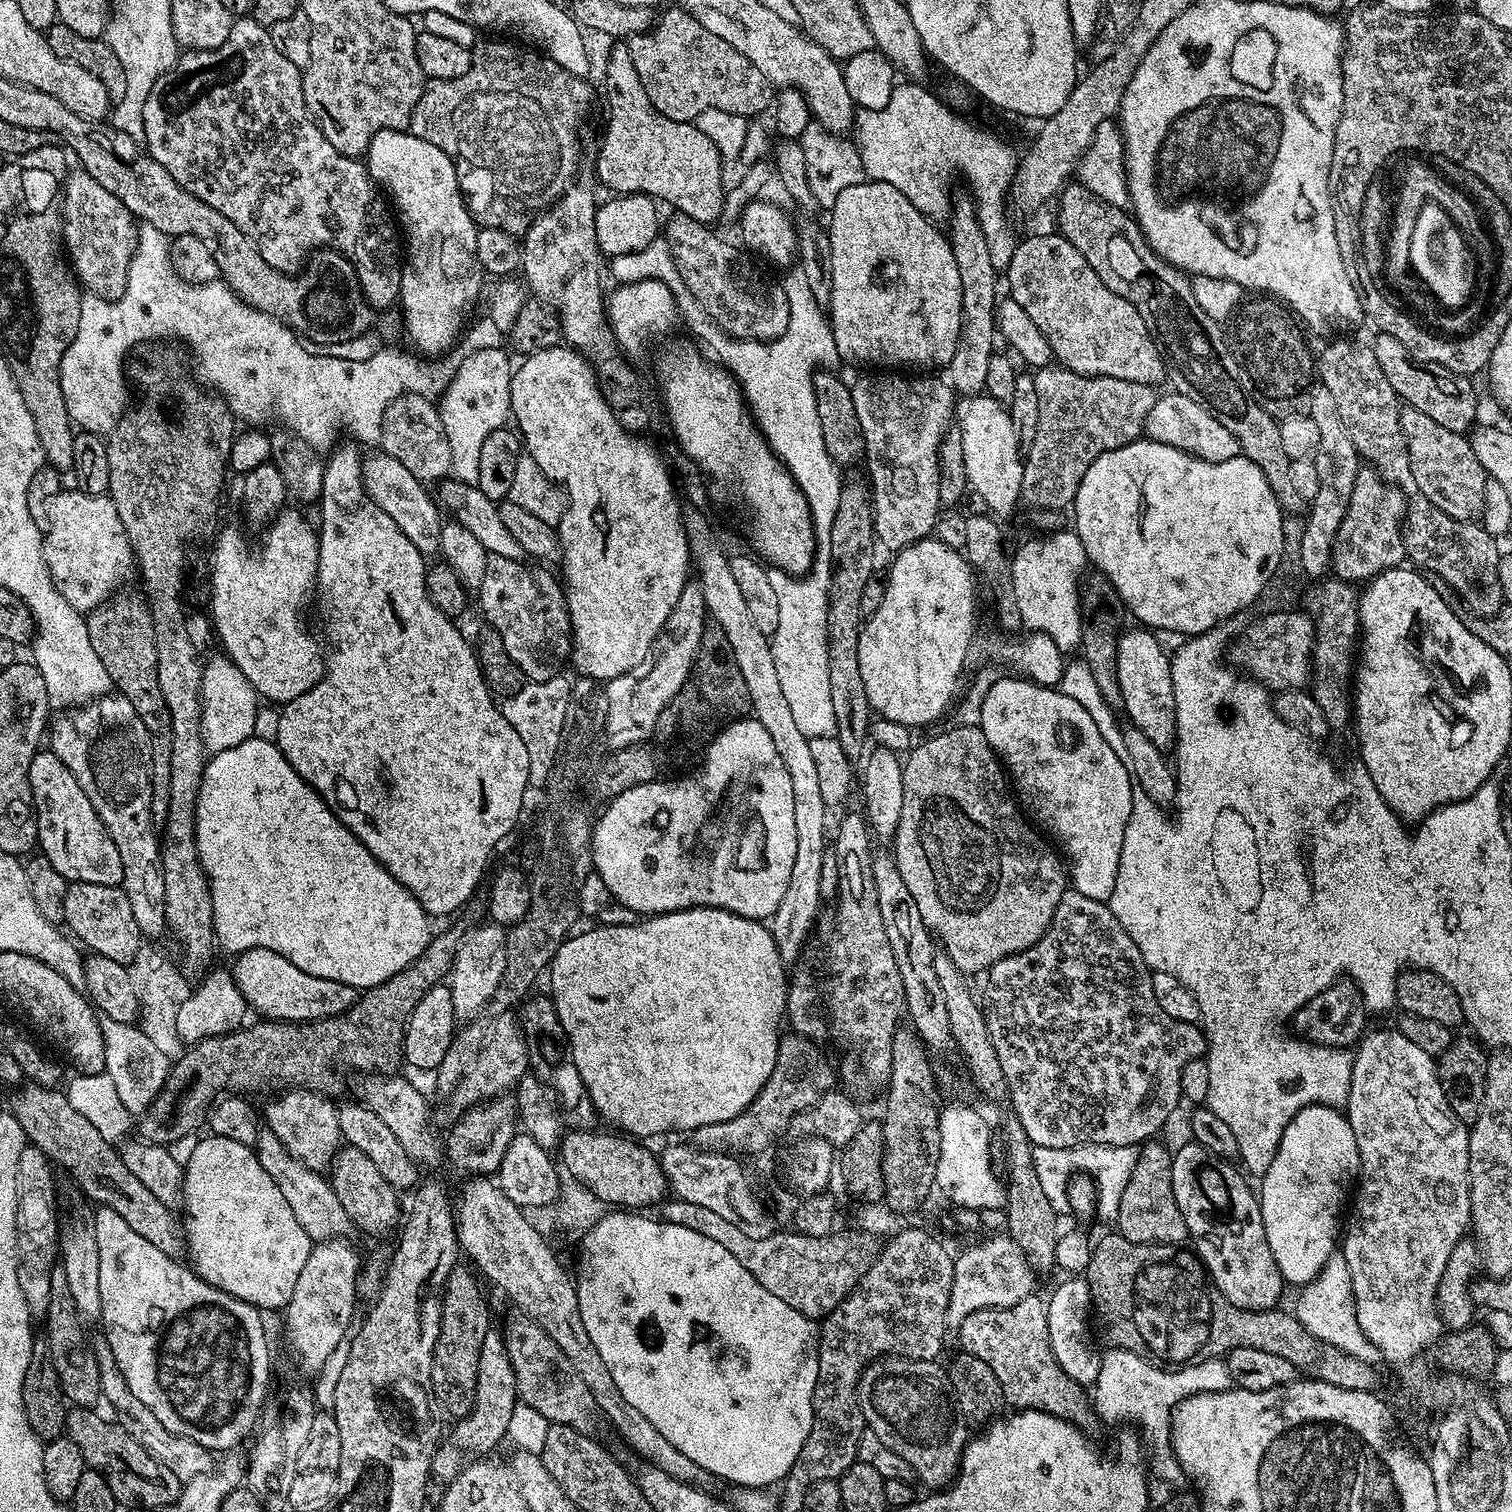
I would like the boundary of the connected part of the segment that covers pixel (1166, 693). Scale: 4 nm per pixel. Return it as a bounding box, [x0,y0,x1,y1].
[1116,626,1176,750]

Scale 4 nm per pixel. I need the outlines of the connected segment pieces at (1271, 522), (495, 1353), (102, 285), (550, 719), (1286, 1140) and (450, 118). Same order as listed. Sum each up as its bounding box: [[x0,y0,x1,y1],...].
[[1070,438,1286,637],[432,1328,518,1482],[59,170,138,300],[501,675,572,789],[1258,1104,1359,1285],[407,38,592,238]]

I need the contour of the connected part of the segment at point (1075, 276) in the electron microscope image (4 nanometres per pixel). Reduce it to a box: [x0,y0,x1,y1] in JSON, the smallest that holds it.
[1006,236,1165,386]

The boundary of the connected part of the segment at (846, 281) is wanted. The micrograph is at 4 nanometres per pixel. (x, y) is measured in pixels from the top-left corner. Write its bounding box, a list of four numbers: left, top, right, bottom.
[826,179,965,370]

